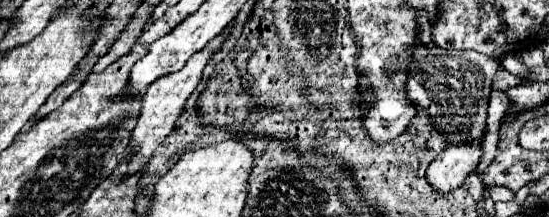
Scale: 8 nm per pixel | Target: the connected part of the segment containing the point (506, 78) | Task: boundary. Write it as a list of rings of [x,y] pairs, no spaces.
[[[505,69],[497,71],[497,75],[495,75],[495,79],[493,79],[493,87],[503,89],[503,91],[507,91],[509,87],[515,87],[515,85],[519,85],[519,83],[521,83],[521,77],[515,77],[515,75],[511,75],[509,71],[505,71]]]

